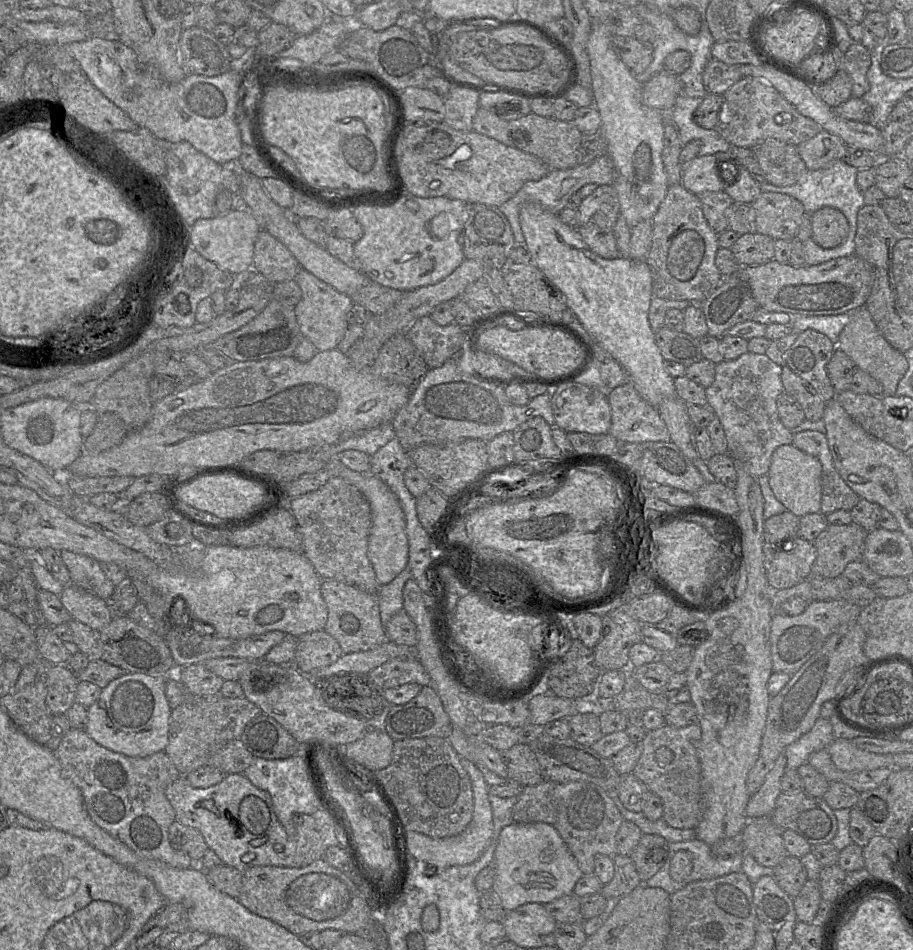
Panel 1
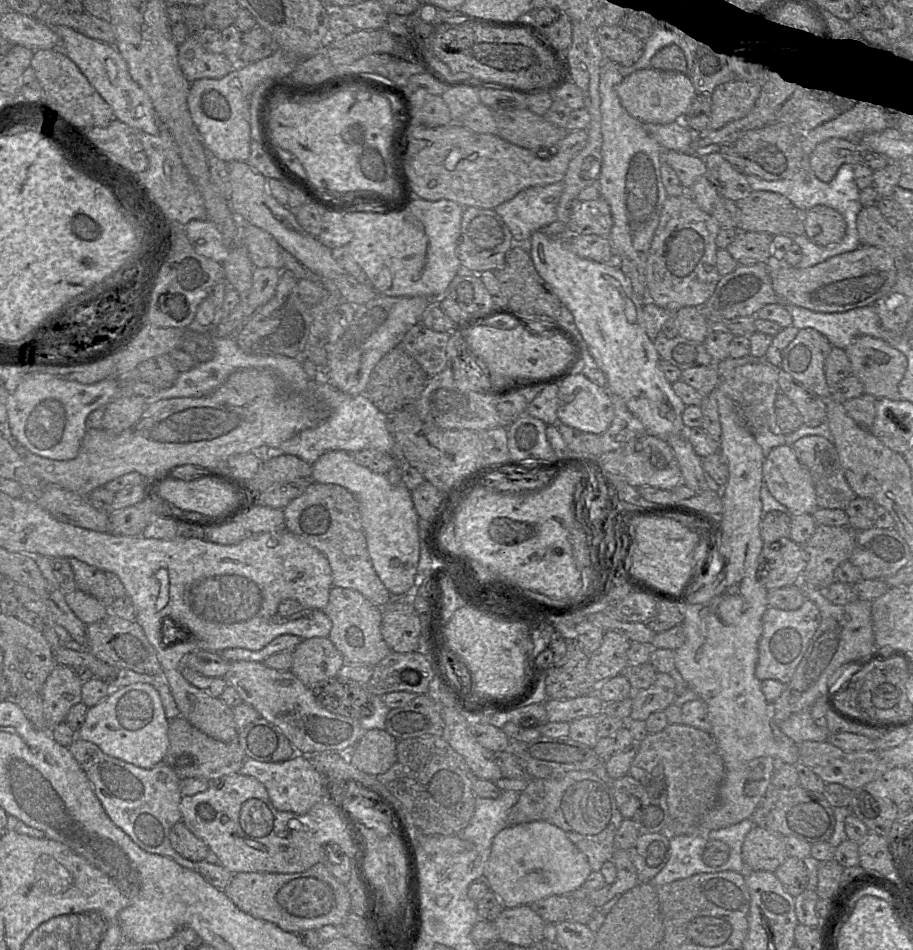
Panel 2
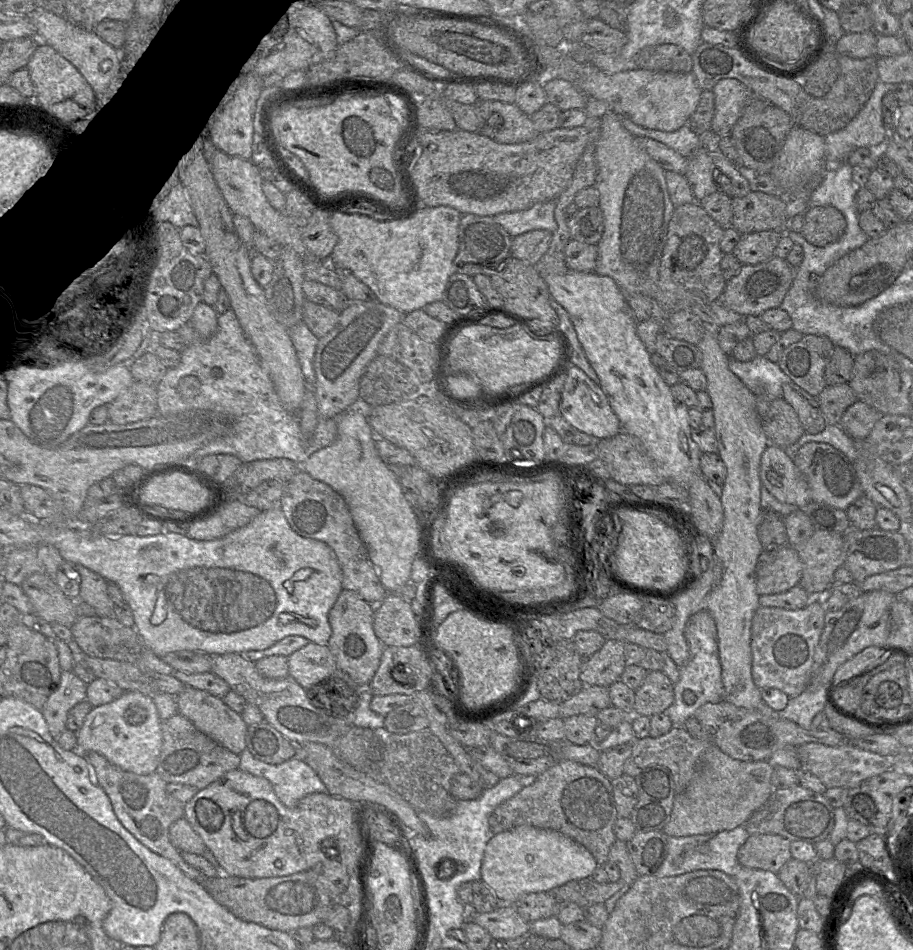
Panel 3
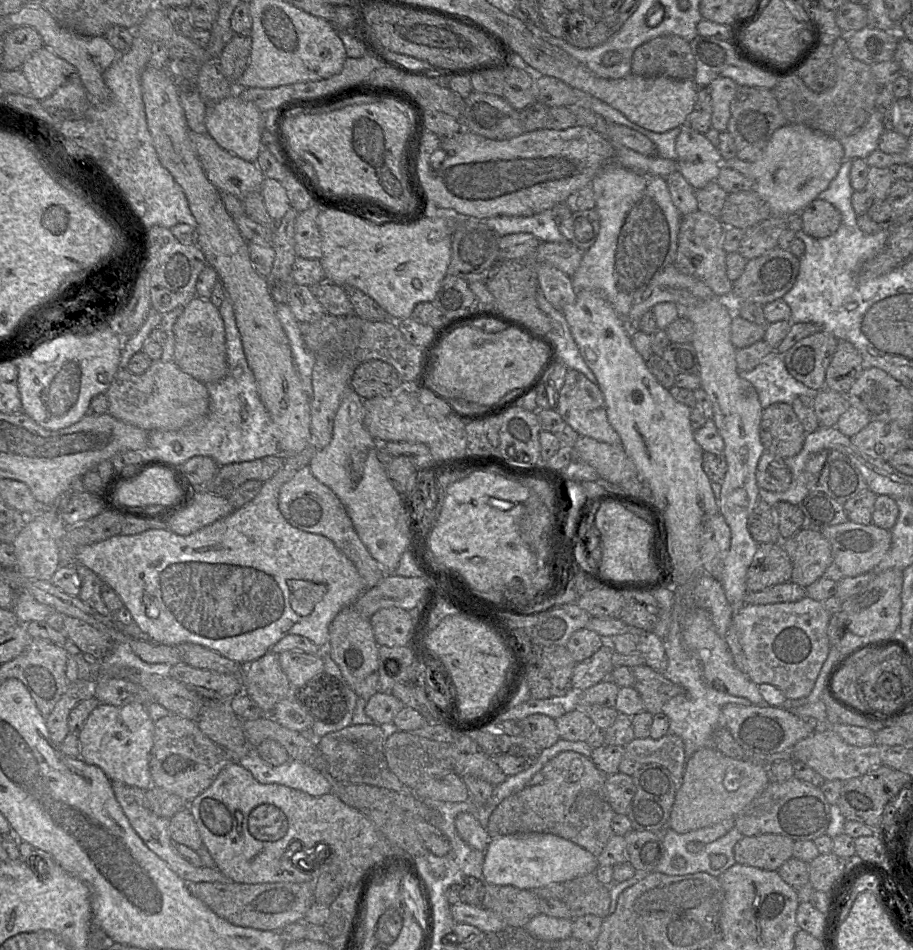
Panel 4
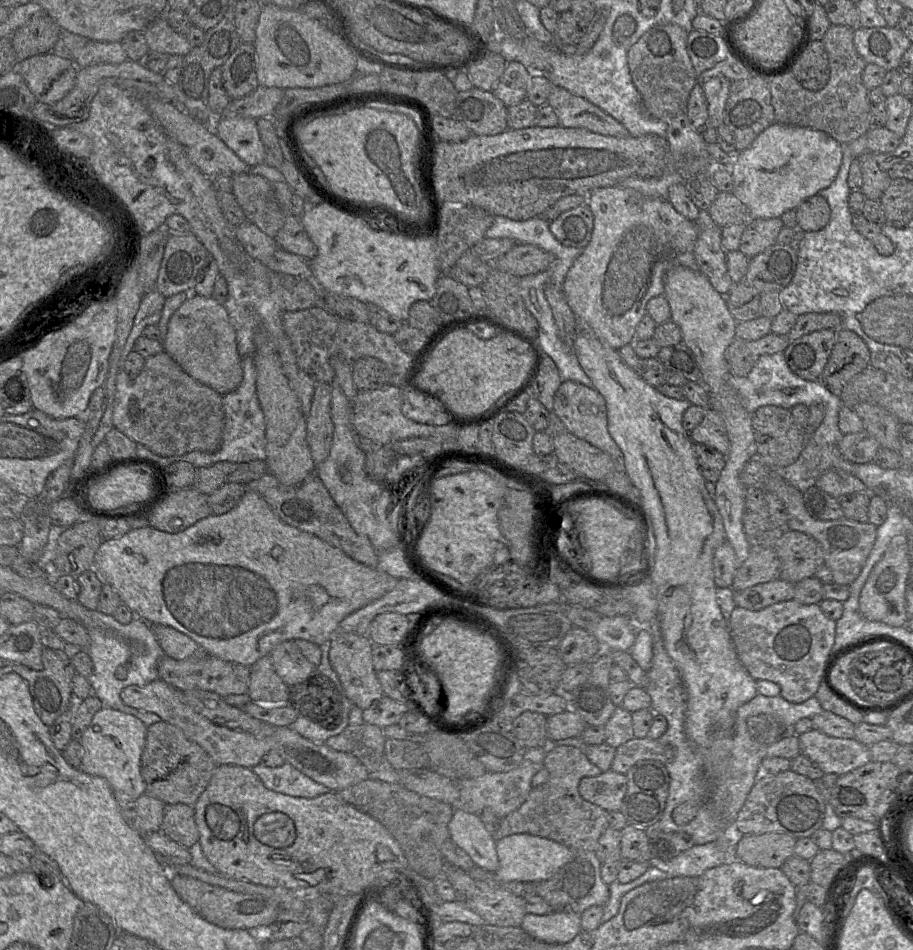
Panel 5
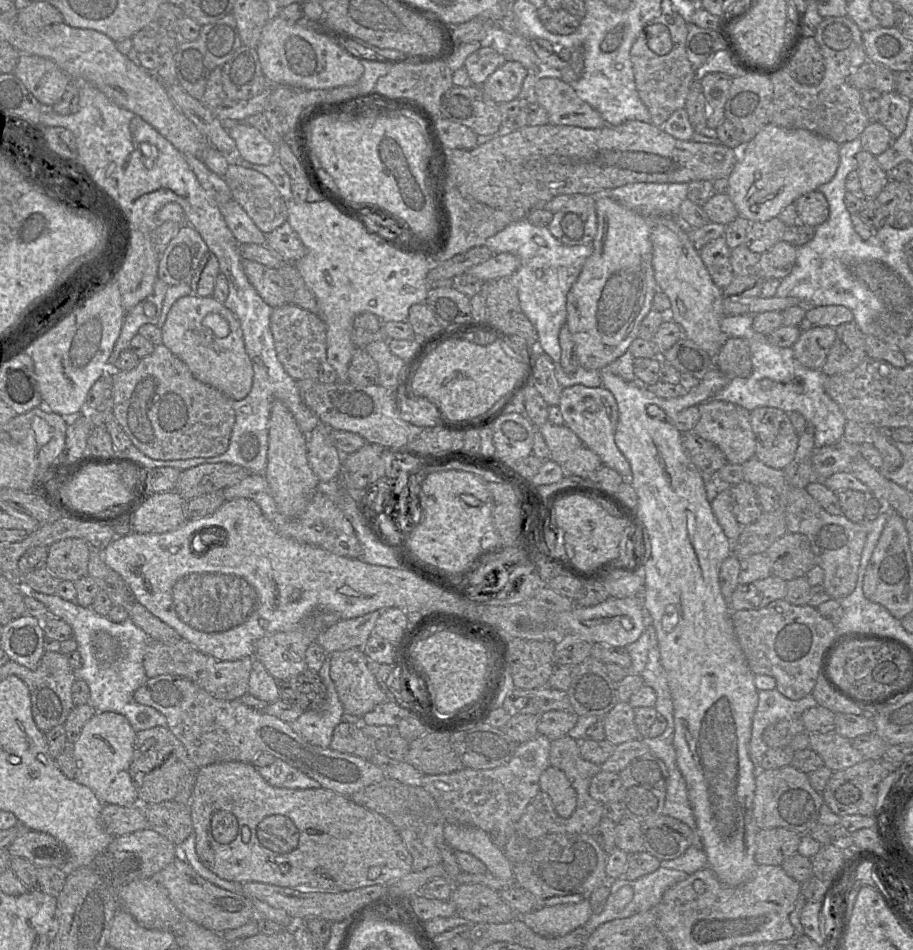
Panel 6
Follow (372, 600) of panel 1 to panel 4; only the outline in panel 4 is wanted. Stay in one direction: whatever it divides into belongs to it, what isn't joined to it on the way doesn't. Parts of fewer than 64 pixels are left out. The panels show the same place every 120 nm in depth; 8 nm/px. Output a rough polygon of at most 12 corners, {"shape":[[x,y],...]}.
{"shape":[[352,605],[330,624],[329,653],[358,697],[378,692],[379,645]]}

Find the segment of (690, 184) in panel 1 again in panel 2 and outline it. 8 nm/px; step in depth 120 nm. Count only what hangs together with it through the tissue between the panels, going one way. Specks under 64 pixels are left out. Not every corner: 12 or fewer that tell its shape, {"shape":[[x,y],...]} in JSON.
{"shape":[[663,151],[663,161],[676,172],[686,190],[707,174],[695,153]]}

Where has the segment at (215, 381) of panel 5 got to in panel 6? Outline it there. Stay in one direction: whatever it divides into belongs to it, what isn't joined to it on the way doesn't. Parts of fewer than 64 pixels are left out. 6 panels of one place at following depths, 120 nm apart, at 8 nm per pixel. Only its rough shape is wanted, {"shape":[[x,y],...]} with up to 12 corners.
{"shape":[[180,297],[162,344],[193,376],[242,400],[253,367],[235,314]]}

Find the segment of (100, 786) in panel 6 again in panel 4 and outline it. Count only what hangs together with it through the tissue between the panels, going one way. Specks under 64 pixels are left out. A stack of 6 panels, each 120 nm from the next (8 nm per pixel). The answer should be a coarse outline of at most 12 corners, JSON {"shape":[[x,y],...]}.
{"shape":[[99,704],[79,757],[111,781],[150,788],[146,706]]}

